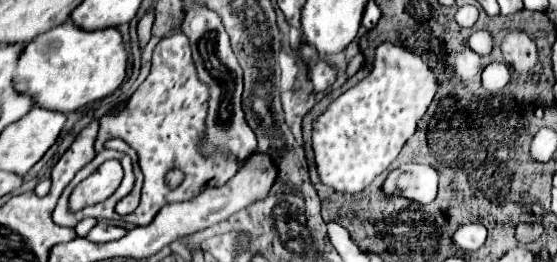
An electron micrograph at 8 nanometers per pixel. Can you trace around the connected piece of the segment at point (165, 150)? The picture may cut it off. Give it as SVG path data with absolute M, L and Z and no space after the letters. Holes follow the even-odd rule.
M174 33L170 37L160 39L160 43L154 49L152 71L144 79L144 83L130 95L128 107L116 117L104 115L100 119L100 131L98 131L98 139L94 145L96 156L92 162L76 173L76 177L74 177L74 181L70 181L70 185L66 185L66 189L62 191L62 197L58 199L58 205L52 213L52 221L58 225L64 225L64 227L76 227L76 223L84 217L96 217L96 219L106 217L106 219L114 219L114 221L124 219L134 225L148 225L166 203L186 201L186 199L196 197L206 187L224 185L238 171L238 163L234 161L234 157L222 157L222 153L214 153L214 157L202 157L202 153L198 153L198 141L202 141L202 125L206 125L208 98L209 87L198 79L188 37L184 33ZM110 137L124 139L136 151L138 165L144 173L140 205L136 207L134 213L130 213L126 217L120 217L115 211L115 206L132 189L132 183L134 183L132 161L124 153L104 147L104 141L108 141ZM108 159L118 159L124 167L124 179L122 179L120 187L106 201L98 203L94 207L84 207L82 211L70 213L68 211L70 191ZM170 169L178 169L184 173L184 179L178 187L168 187L168 183L166 183L166 175Z

